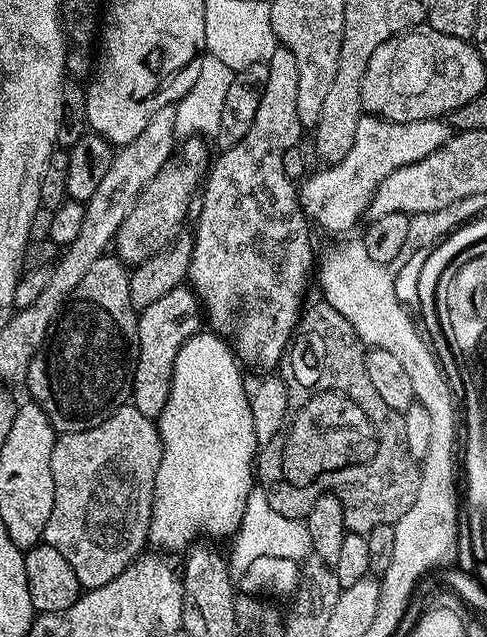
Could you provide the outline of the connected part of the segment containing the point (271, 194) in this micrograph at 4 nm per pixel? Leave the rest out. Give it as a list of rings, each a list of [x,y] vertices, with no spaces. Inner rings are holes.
[[[278,46],[272,54],[270,60],[267,60],[268,66],[268,86],[264,86],[264,94],[260,98],[260,106],[256,109],[256,118],[252,118],[252,130],[248,130],[248,134],[244,134],[244,138],[240,138],[240,142],[229,145],[225,149],[226,153],[219,158],[218,161],[211,163],[208,168],[208,175],[204,180],[202,192],[202,209],[198,212],[198,228],[193,229],[194,249],[190,255],[190,275],[188,277],[189,287],[195,296],[198,297],[205,319],[208,321],[209,327],[217,332],[223,338],[232,339],[232,347],[241,363],[247,369],[255,368],[256,371],[262,372],[258,374],[270,374],[275,371],[274,368],[278,363],[283,363],[284,357],[288,352],[288,345],[297,329],[298,321],[304,311],[304,303],[302,299],[306,296],[306,287],[310,284],[310,271],[315,271],[316,260],[314,264],[314,244],[310,241],[310,231],[312,225],[306,216],[302,213],[302,207],[298,205],[298,188],[295,181],[288,178],[288,174],[284,174],[284,150],[295,147],[299,143],[298,140],[304,135],[304,129],[296,114],[296,92],[299,85],[299,65],[296,56],[292,50]]]

